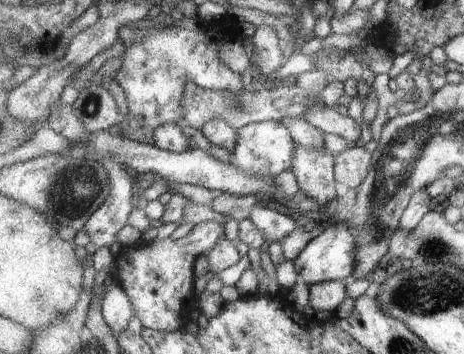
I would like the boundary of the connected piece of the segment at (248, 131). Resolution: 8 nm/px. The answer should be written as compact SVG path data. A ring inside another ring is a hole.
M267 120L249 124L236 131L236 143L233 149L215 145L201 129L185 126L184 132L188 137L191 150L203 150L207 155L216 157L223 163L238 166L250 176L278 176L292 167L294 153L298 144L291 135L285 120Z

